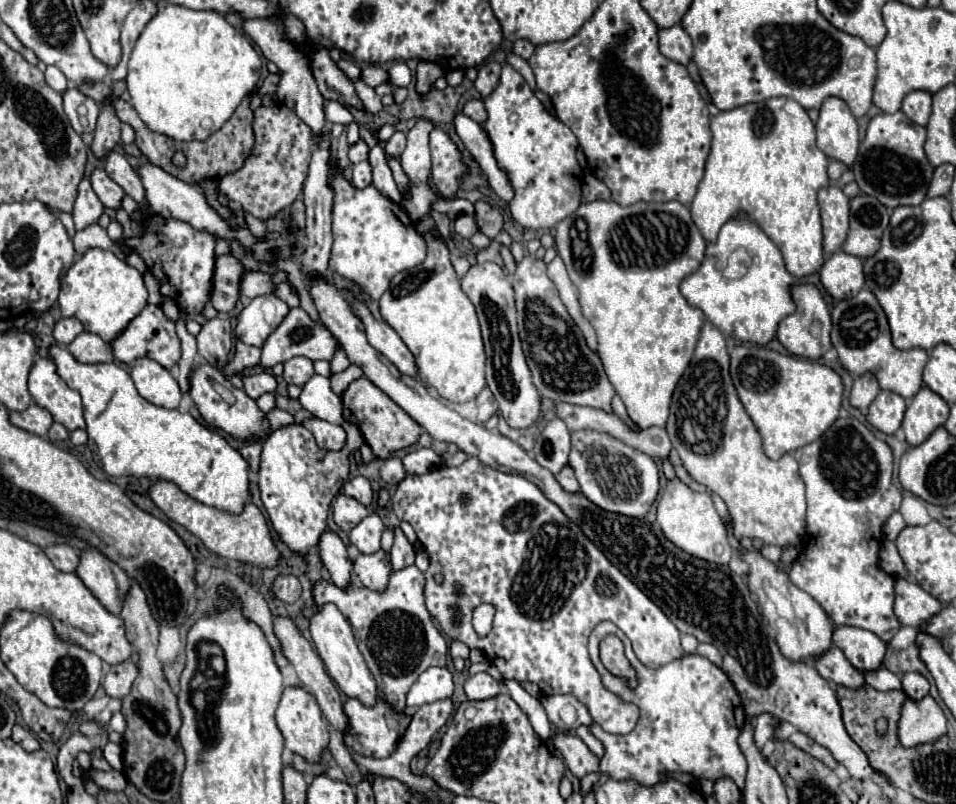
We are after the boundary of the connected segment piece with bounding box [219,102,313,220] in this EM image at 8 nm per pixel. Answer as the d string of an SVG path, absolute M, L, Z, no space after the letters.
M277 102L271 108L259 106L255 110L253 130L255 146L247 156L247 162L235 174L221 178L219 190L229 200L239 202L245 208L245 212L251 212L259 220L267 220L291 206L295 198L301 194L309 170L313 138L309 126L303 120L299 120L299 116L283 102Z

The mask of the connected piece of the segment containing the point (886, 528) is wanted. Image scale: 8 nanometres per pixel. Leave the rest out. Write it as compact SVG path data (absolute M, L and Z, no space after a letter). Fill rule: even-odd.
M899 512L891 514L891 516L887 518L887 522L883 524L883 534L885 534L885 538L887 538L887 540L895 540L895 538L897 538L897 534L901 532L901 528L903 528L903 526L905 526L903 516L901 516Z

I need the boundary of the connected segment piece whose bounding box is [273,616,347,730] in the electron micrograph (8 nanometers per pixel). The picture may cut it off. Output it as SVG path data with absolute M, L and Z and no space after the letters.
M273 616L273 632L275 632L275 636L277 636L279 644L281 644L283 656L293 664L293 668L295 668L295 672L297 672L301 684L303 684L309 692L315 694L315 698L317 698L317 702L319 702L319 708L321 708L321 712L325 714L325 718L327 718L337 730L345 730L345 728L347 728L347 716L343 714L343 704L341 704L339 692L337 692L337 688L333 686L331 678L327 676L325 666L323 666L319 654L315 652L315 648L311 646L311 642L297 630L295 622L293 622L291 618L287 618L287 616Z

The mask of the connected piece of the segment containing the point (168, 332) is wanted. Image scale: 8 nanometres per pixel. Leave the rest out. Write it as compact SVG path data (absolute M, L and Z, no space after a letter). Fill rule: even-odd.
M153 304L145 306L141 310L141 314L137 314L127 324L127 328L115 340L111 340L109 346L111 346L113 354L115 354L115 358L119 362L125 362L125 364L131 364L135 358L147 356L151 360L157 360L165 368L171 368L181 356L181 344L179 344L179 338L175 334L175 324L165 318L165 314L161 312L159 306L153 306Z

